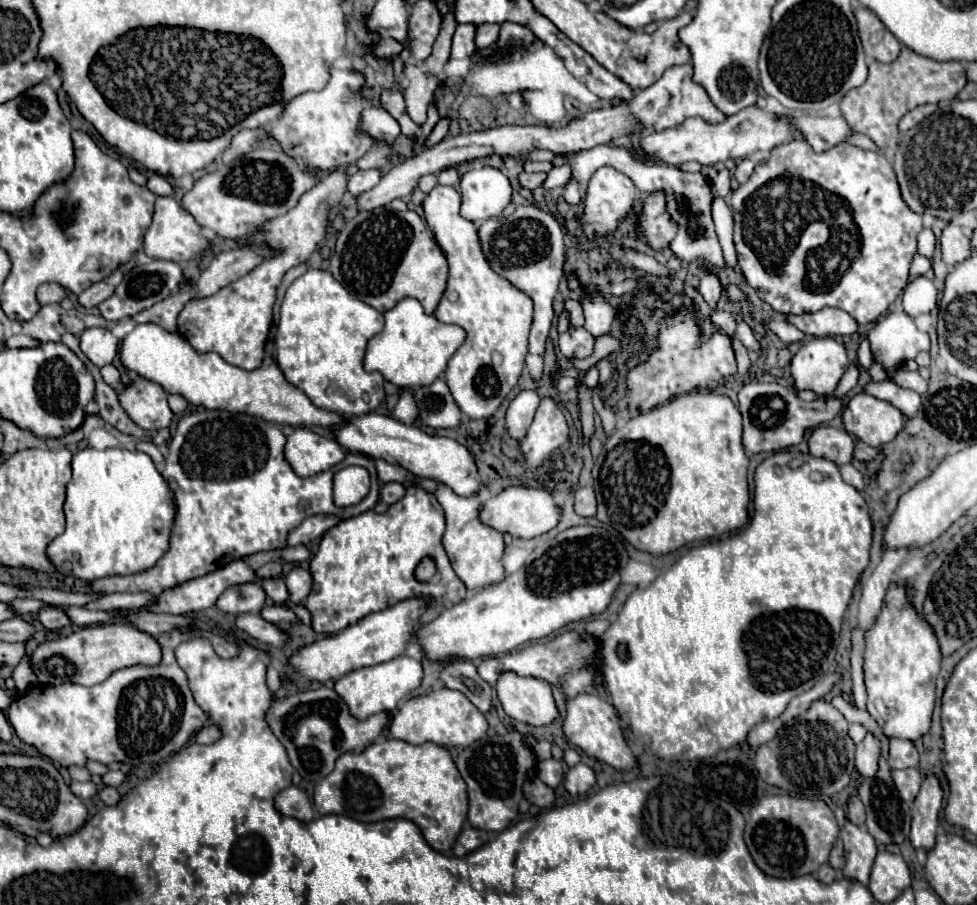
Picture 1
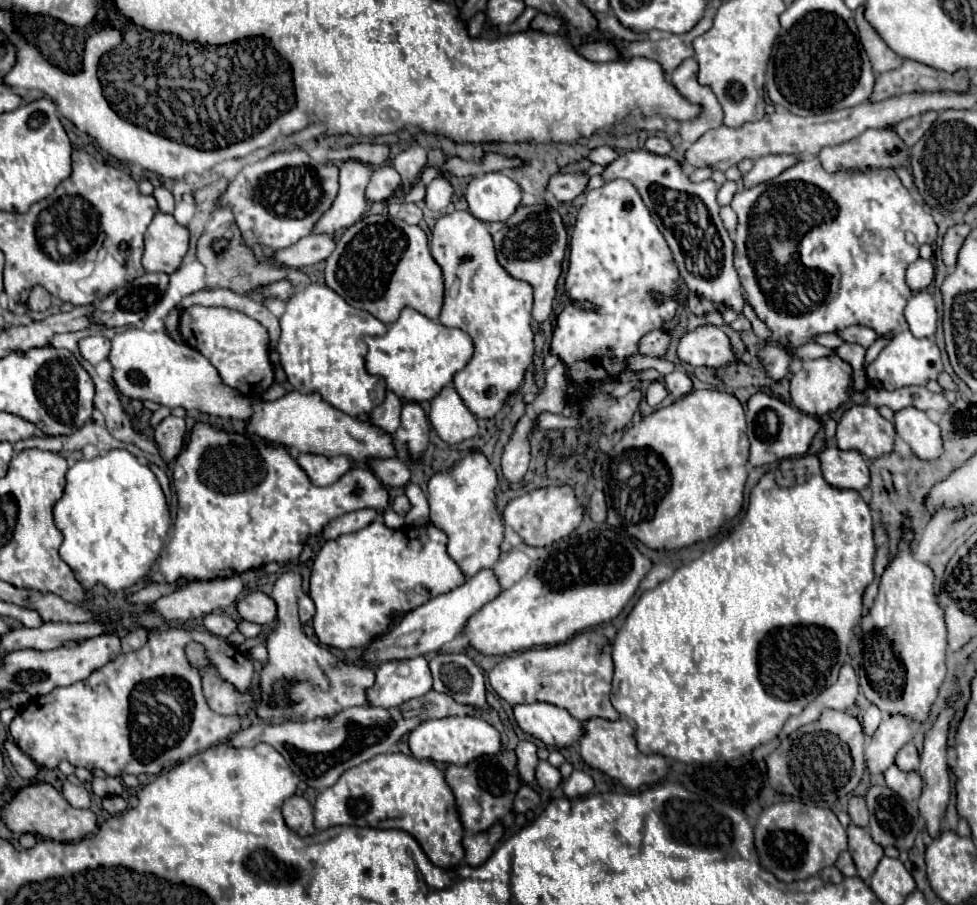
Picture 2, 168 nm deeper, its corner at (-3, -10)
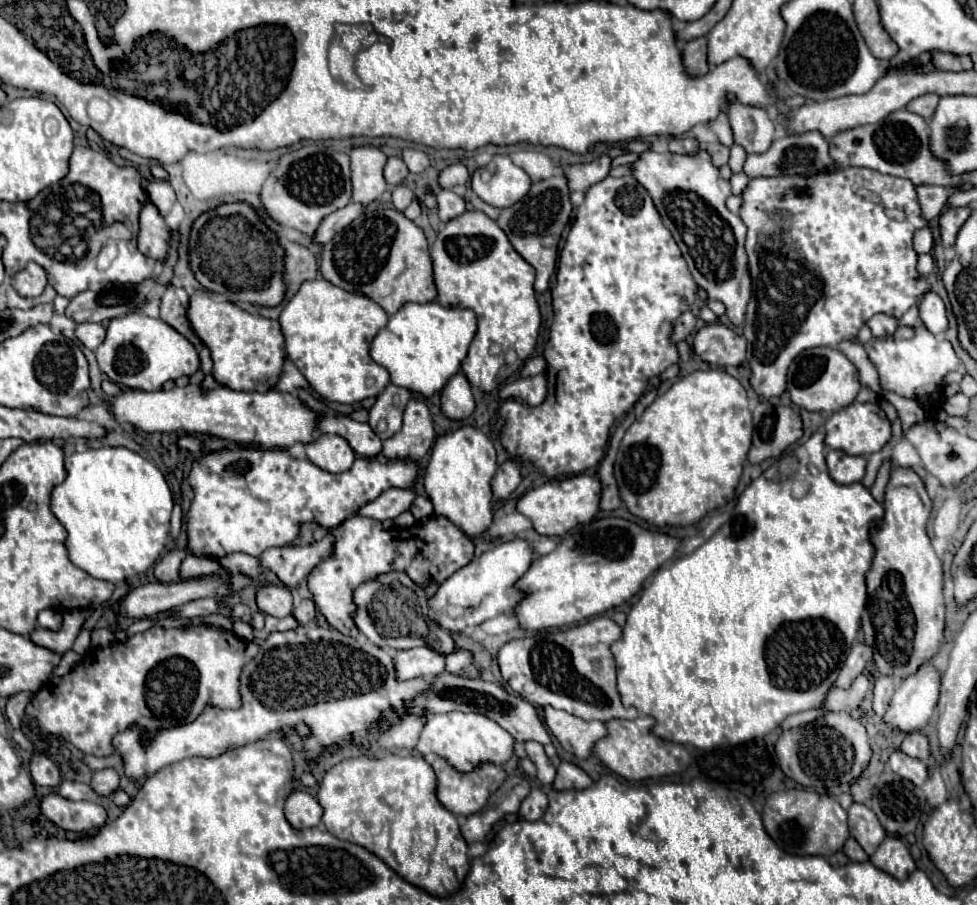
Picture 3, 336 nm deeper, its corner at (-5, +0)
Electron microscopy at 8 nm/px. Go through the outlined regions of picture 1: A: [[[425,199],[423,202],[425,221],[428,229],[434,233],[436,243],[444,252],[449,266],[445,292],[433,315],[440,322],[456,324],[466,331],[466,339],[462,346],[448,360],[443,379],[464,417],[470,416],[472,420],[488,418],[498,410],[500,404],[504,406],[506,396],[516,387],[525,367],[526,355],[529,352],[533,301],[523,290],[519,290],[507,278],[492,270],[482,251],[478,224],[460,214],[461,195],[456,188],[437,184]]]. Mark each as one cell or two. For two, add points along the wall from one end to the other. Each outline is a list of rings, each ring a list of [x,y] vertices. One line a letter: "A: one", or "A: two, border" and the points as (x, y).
A: one

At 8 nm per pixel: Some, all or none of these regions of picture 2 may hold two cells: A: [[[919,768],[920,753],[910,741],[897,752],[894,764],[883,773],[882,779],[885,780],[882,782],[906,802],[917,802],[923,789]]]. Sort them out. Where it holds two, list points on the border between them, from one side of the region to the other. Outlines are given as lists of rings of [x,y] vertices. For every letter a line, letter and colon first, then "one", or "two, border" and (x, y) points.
A: two, border (894, 765), (903, 771), (917, 771)

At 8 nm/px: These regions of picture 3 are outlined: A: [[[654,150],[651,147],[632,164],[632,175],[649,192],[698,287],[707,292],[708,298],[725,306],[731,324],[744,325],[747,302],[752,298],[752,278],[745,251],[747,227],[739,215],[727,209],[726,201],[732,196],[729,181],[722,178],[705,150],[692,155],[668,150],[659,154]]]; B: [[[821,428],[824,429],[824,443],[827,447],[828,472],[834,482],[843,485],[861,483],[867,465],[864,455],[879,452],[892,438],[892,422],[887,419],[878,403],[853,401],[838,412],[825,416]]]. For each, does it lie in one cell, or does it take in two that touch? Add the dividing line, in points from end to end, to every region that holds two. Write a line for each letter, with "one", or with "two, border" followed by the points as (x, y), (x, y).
A: one
B: two, border (827, 448), (840, 449), (850, 455), (863, 456)

